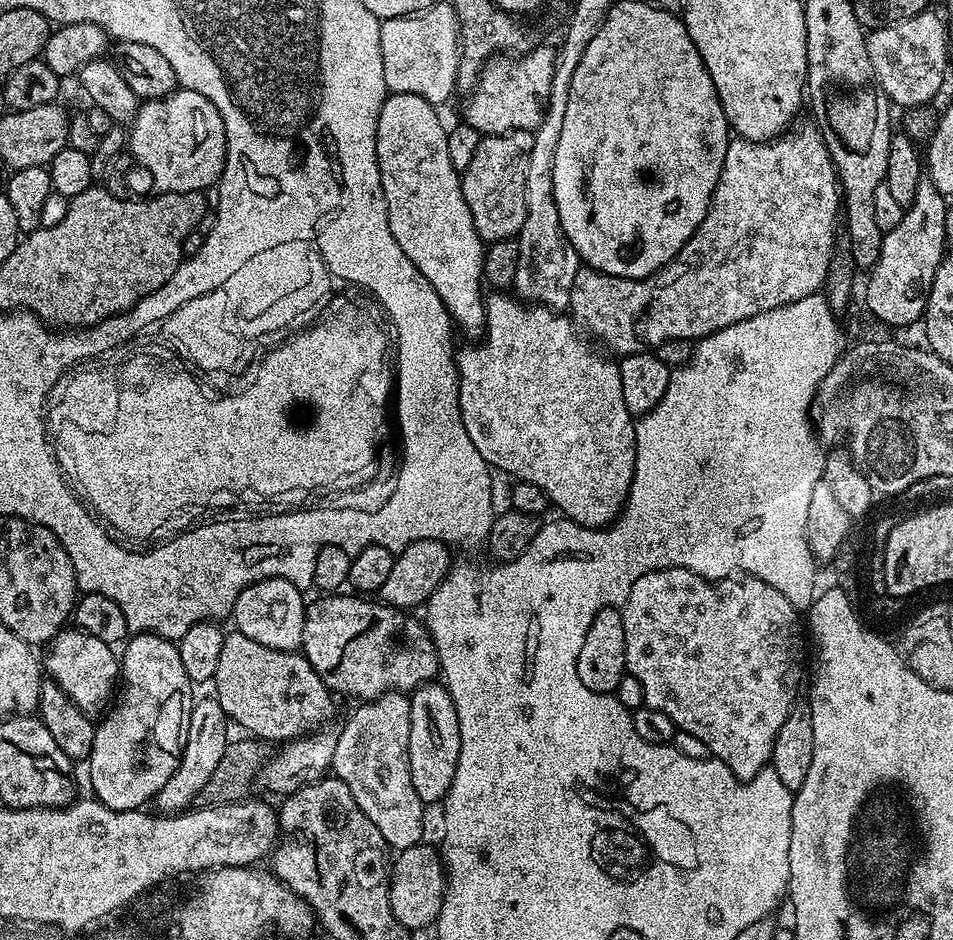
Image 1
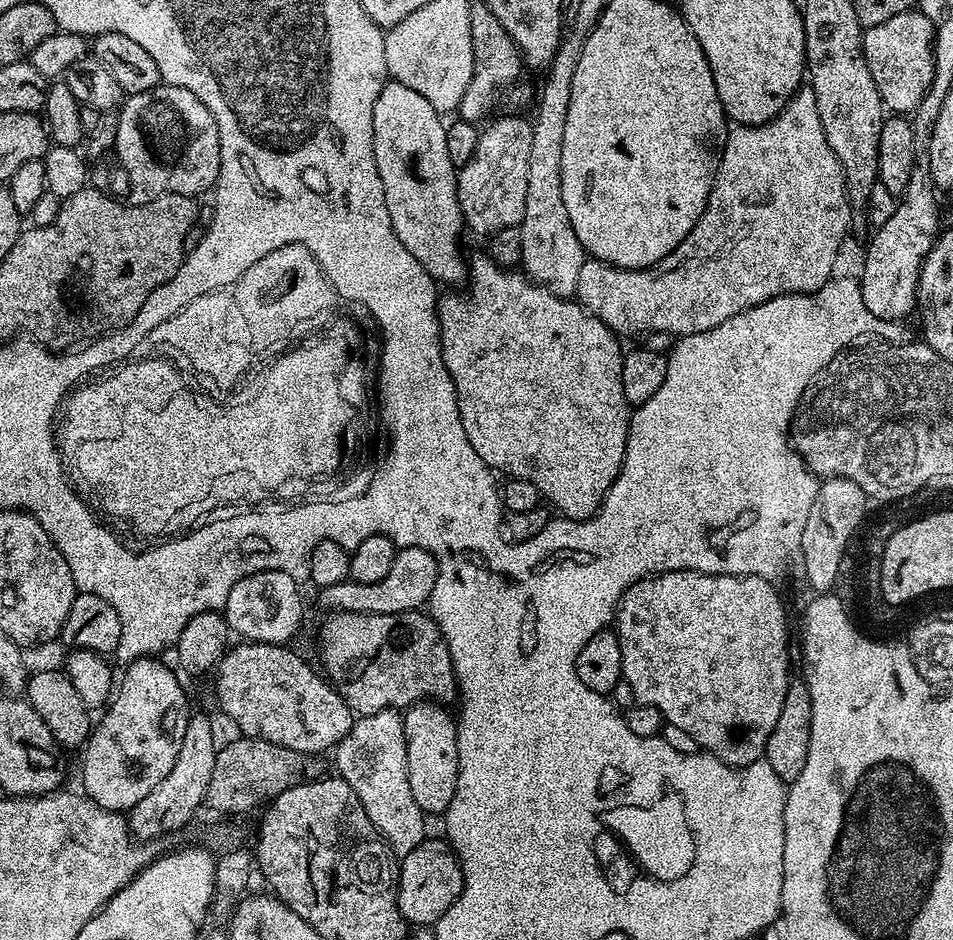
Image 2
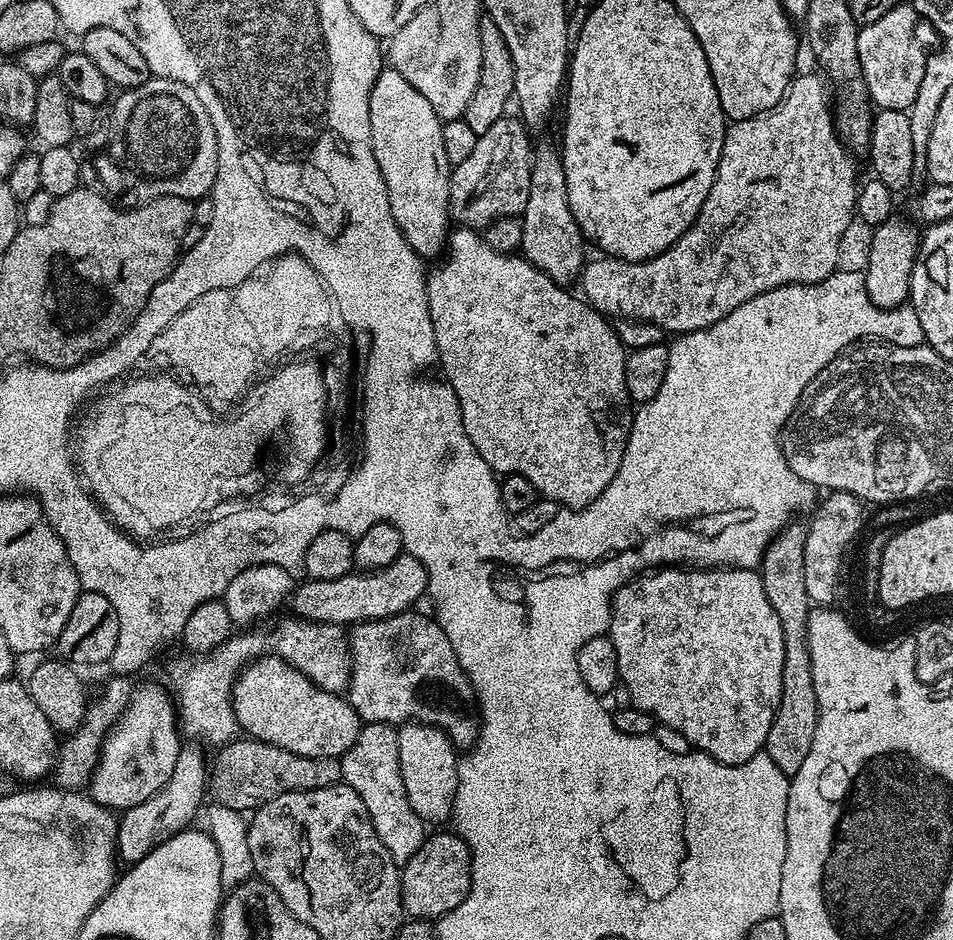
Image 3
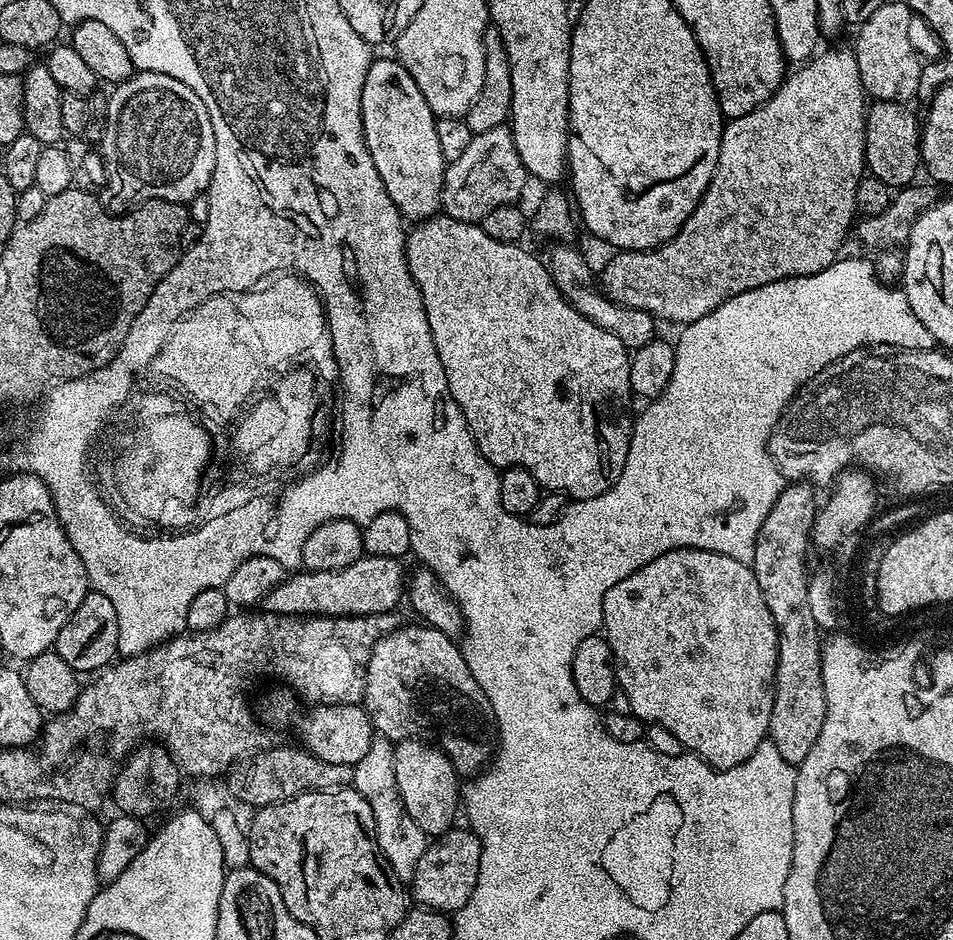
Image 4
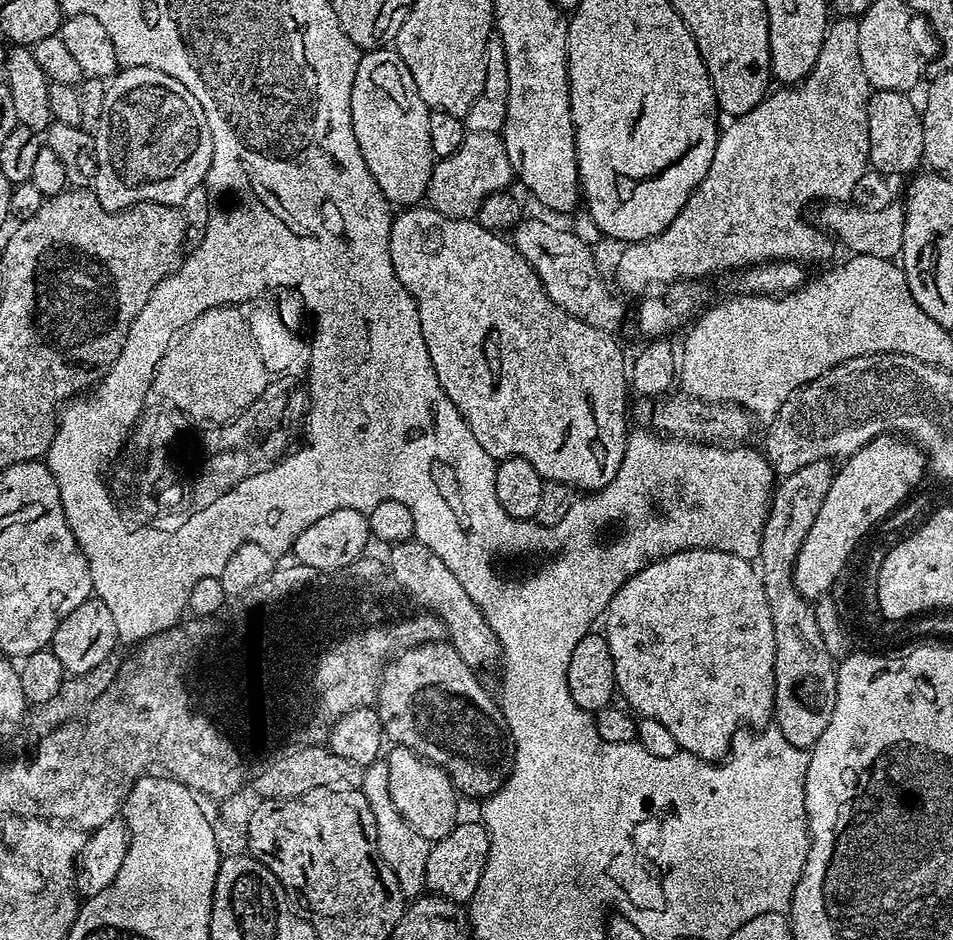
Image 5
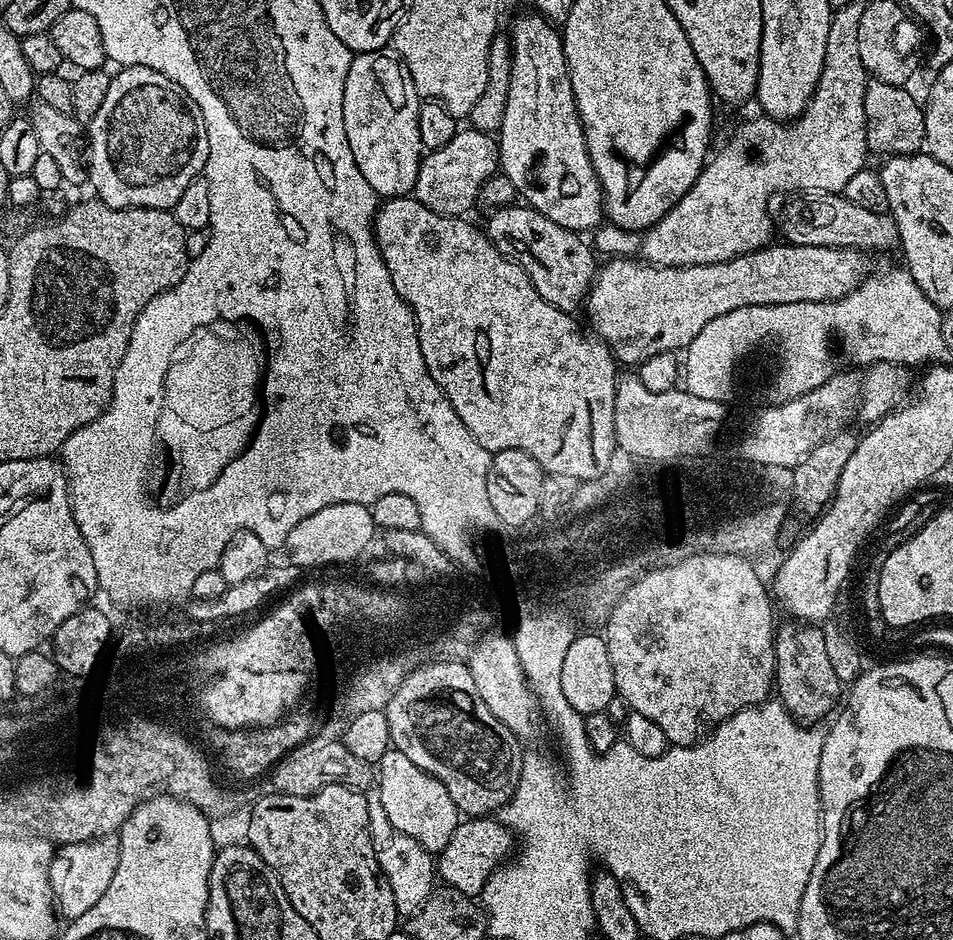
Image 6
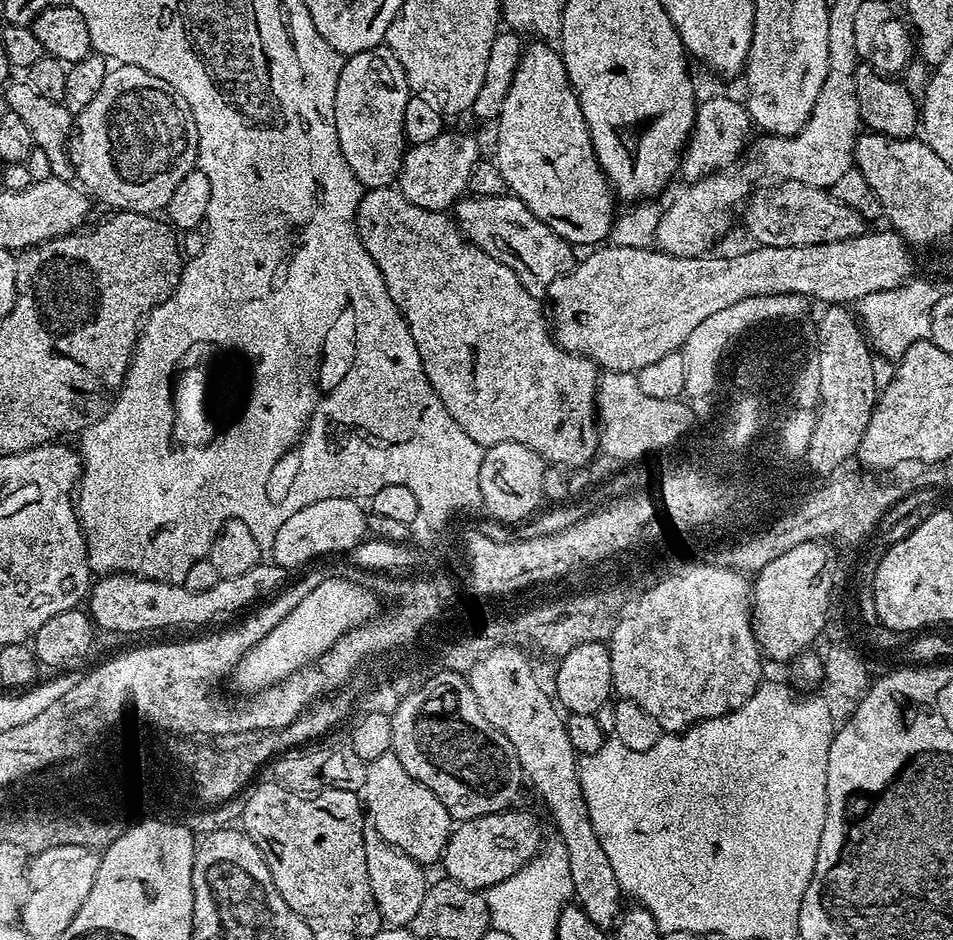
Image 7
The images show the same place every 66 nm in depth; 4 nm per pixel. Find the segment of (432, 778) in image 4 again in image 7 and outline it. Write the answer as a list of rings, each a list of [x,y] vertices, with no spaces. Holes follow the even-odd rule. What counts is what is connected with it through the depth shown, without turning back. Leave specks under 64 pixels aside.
[[[389,754],[371,761],[366,785],[366,808],[370,820],[376,823],[381,839],[407,853],[421,865],[429,866],[441,859],[454,832],[454,821],[448,807],[442,803],[422,782],[418,782],[402,766],[402,762]]]

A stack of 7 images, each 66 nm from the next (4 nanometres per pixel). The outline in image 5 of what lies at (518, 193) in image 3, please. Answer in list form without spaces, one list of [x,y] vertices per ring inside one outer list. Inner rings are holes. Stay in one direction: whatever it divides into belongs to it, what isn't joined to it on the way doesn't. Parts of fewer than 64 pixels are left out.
[[[468,132],[462,146],[454,154],[441,156],[432,165],[432,177],[428,183],[427,203],[436,212],[454,220],[475,217],[478,206],[490,198],[490,194],[503,192],[513,183],[514,173],[506,154],[503,135],[494,132]]]

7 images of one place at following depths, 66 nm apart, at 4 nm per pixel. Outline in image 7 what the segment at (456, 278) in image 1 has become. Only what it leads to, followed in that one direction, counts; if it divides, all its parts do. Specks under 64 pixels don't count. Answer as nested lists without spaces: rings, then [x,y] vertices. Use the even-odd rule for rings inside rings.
[[[387,46],[354,52],[344,60],[338,78],[334,118],[342,154],[365,189],[387,188],[397,183],[406,153],[404,119],[409,95],[402,62],[398,62]]]

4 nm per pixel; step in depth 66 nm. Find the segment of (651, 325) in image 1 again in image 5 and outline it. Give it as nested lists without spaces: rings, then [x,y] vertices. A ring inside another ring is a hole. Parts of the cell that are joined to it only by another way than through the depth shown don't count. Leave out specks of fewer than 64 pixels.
[[[850,16],[833,19],[828,25],[828,34],[822,42],[818,62],[814,62],[814,70],[810,70],[810,74],[805,80],[801,80],[795,86],[781,87],[779,89],[781,92],[773,91],[764,97],[762,103],[754,106],[754,110],[729,119],[723,125],[714,150],[714,162],[710,162],[710,170],[706,170],[706,178],[702,178],[702,182],[690,194],[690,198],[686,202],[686,206],[682,206],[678,218],[674,218],[674,222],[670,222],[670,226],[666,230],[662,230],[662,234],[658,234],[649,240],[639,240],[636,244],[629,244],[623,249],[625,252],[621,254],[620,261],[616,264],[617,285],[615,284],[615,287],[621,293],[640,292],[639,294],[644,294],[651,289],[648,288],[651,284],[671,286],[677,282],[700,282],[703,281],[703,276],[716,276],[719,272],[733,272],[733,274],[736,274],[743,269],[754,268],[758,264],[771,264],[773,260],[805,262],[804,260],[820,260],[827,254],[829,237],[815,223],[812,223],[812,225],[804,221],[804,207],[811,200],[820,200],[819,202],[851,201],[852,191],[854,185],[858,182],[858,178],[862,178],[862,174],[869,171],[870,168],[868,163],[868,155],[870,154],[868,99],[872,97],[874,89],[872,89],[866,78],[866,70],[862,70],[862,54],[858,54],[859,25],[859,19]]]

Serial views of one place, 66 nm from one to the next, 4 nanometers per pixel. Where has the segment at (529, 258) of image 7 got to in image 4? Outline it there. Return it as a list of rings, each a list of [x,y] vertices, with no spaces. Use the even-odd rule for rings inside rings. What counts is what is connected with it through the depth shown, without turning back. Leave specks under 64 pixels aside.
[[[568,242],[557,243],[553,247],[556,249],[546,256],[548,273],[554,278],[558,290],[570,302],[570,306],[574,306],[574,310],[578,310],[578,314],[590,318],[590,322],[594,322],[594,326],[602,326],[602,330],[614,334],[614,338],[618,338],[618,342],[622,342],[622,346],[626,349],[635,350],[657,339],[656,327],[658,324],[654,317],[646,310],[631,308],[629,304],[619,304],[604,295],[598,287],[598,280],[594,272],[592,276],[592,268],[588,265],[587,258],[578,249],[571,248],[572,246]]]

